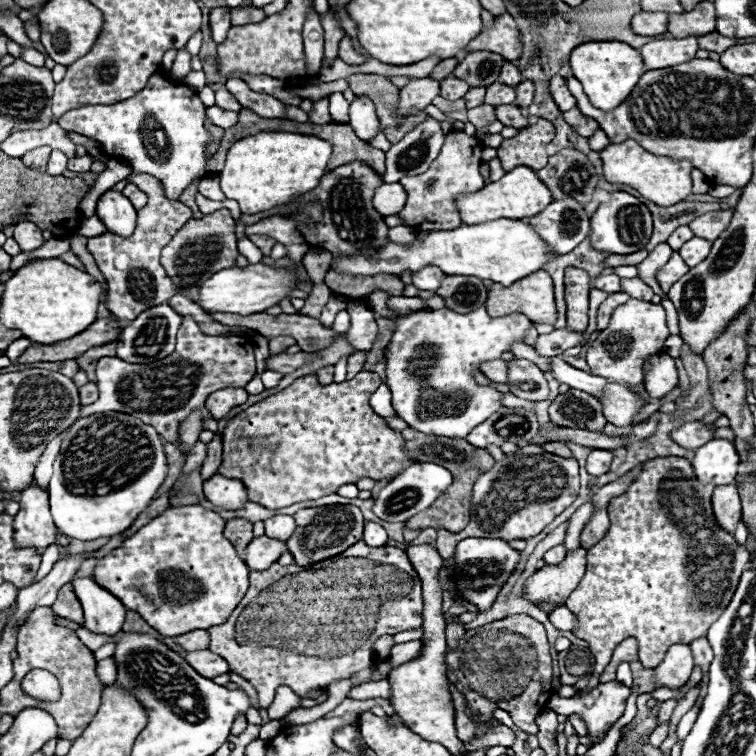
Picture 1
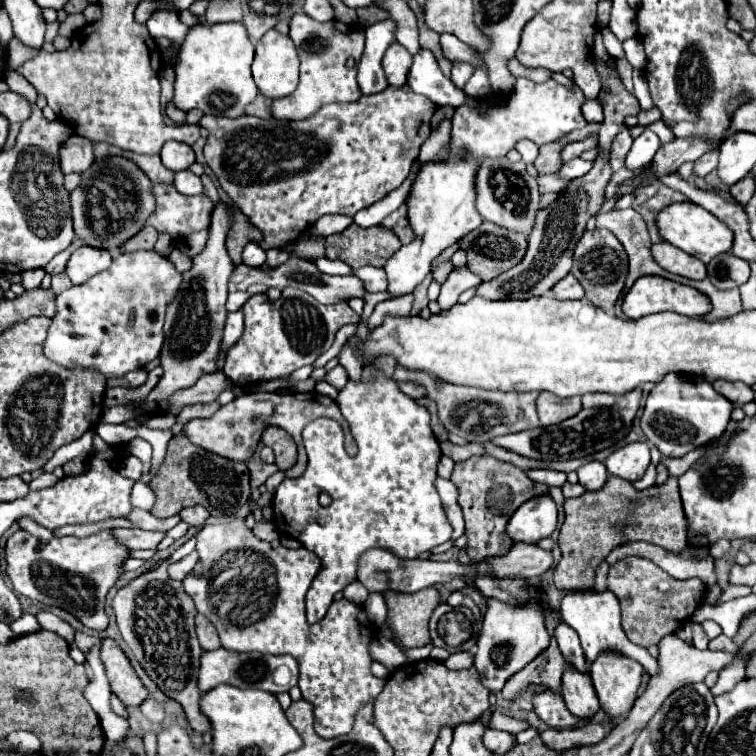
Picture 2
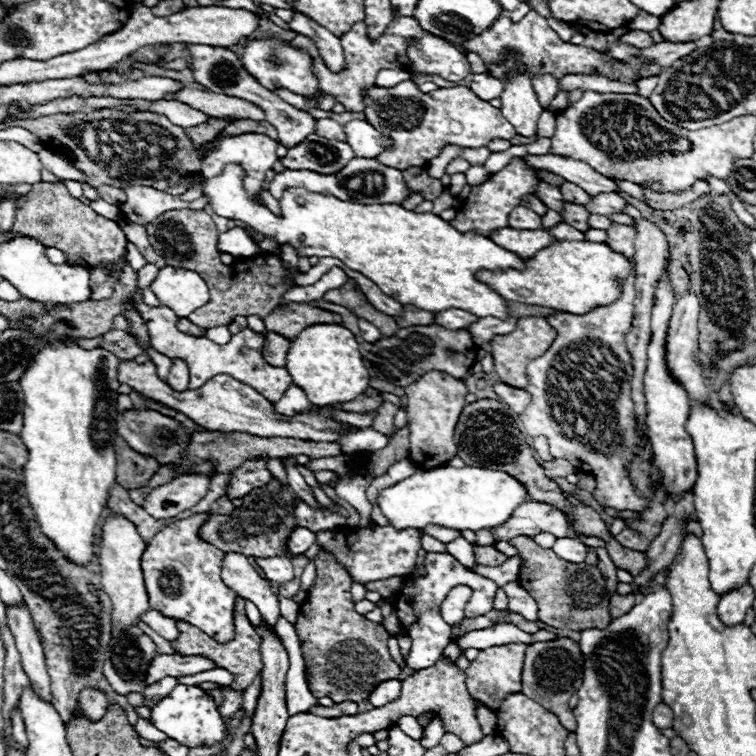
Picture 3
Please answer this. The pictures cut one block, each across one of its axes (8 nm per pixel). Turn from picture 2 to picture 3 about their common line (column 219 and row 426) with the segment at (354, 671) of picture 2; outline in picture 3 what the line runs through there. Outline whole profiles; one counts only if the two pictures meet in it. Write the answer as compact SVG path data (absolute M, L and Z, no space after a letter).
M634 272L628 276L624 284L622 298L610 306L600 306L590 310L588 314L558 314L548 316L546 320L556 328L558 336L552 346L526 368L528 388L532 394L532 402L526 412L520 414L524 430L530 438L544 436L550 446L550 454L554 458L564 458L572 462L578 470L594 474L598 486L594 490L594 498L608 508L614 510L642 510L646 508L646 500L634 494L634 488L628 480L628 464L632 460L632 452L638 442L636 426L634 426L634 408L630 400L630 378L632 378L632 358L624 346L624 334L630 330L632 312L634 312Z

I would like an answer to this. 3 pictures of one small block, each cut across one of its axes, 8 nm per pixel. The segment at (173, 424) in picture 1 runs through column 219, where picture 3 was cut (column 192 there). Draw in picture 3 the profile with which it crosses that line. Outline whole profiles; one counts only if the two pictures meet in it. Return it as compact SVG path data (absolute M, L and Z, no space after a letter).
M136 292L136 306L140 308L148 332L152 336L152 348L164 356L168 356L170 360L184 360L188 364L190 370L190 388L202 388L208 380L212 380L218 374L228 374L238 382L248 384L250 388L254 388L256 392L262 392L270 402L278 402L280 396L286 392L286 388L292 384L292 378L288 374L286 368L276 368L270 366L264 358L262 358L262 344L264 340L252 332L250 328L244 328L242 332L234 334L232 340L228 344L214 344L212 340L208 340L206 336L188 336L184 332L180 332L176 328L178 324L178 316L166 308L166 306L158 306L158 308L148 308L142 298L140 292Z

